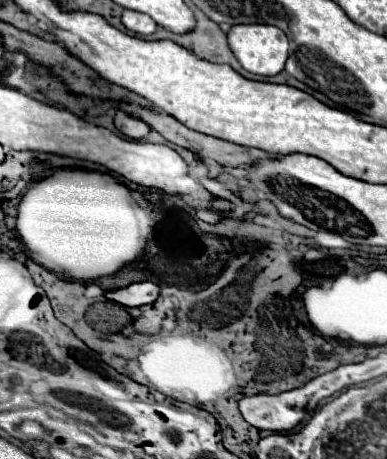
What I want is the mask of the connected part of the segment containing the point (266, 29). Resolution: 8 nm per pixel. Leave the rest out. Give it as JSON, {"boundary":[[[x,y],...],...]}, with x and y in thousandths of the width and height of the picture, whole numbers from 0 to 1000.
{"boundary":[[[618,52],[592,65],[587,87],[618,139],[649,161],[711,166],[747,126],[747,87],[711,57]]]}

